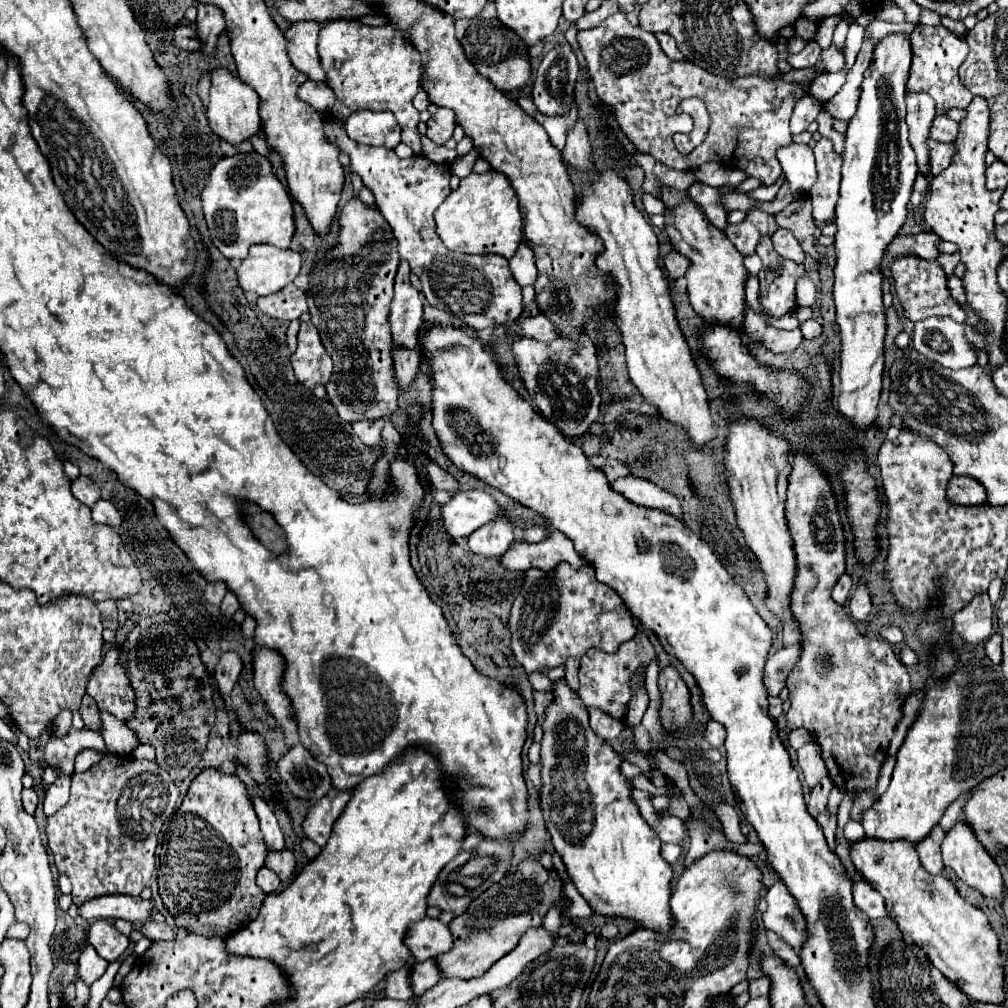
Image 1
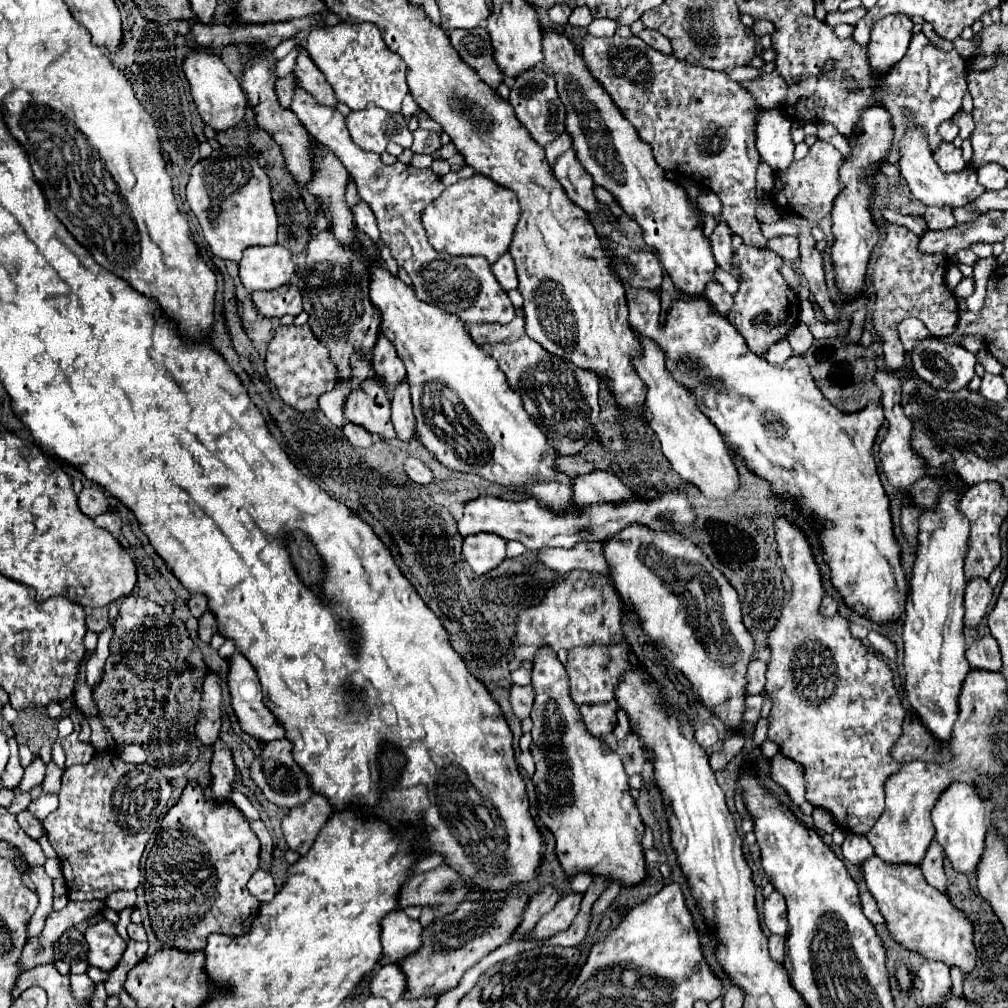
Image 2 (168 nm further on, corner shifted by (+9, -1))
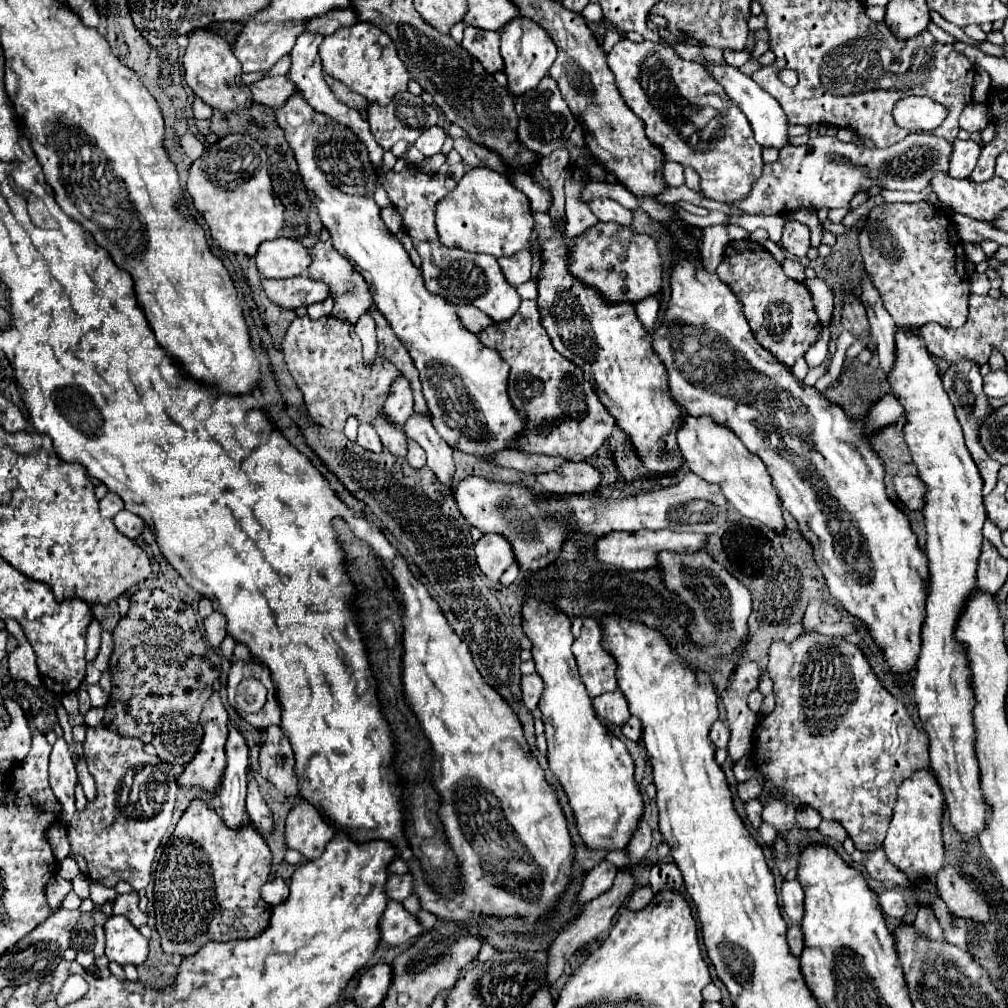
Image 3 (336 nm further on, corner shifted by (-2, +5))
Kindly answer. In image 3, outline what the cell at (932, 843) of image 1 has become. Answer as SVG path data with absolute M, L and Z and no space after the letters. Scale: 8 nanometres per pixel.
M946 864L936 878L938 894L946 902L948 910L964 920L974 922L986 922L988 920L988 902L980 896L976 888L972 888L960 872L956 872L954 866Z

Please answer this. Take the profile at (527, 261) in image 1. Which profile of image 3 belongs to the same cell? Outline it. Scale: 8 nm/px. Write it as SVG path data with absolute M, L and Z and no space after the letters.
M520 250L518 254L506 256L506 258L498 258L498 264L506 276L506 280L518 288L520 284L524 284L526 280L530 280L532 276L532 254L530 250Z

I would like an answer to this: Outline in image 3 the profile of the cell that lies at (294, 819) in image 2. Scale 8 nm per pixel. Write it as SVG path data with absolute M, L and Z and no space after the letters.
M300 800L286 818L286 844L302 852L308 860L318 858L324 846L334 838L336 828L322 812L306 800Z

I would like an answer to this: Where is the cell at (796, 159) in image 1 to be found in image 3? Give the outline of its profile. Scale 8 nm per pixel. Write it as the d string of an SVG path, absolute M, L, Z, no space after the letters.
M706 66L710 70L710 74L724 86L724 90L728 92L728 96L740 106L740 110L746 114L746 118L750 118L750 126L754 130L754 136L758 140L760 146L768 148L778 148L782 150L786 144L790 144L790 134L788 134L788 122L786 122L786 114L782 114L780 104L766 94L752 78L744 76L738 68L734 66Z

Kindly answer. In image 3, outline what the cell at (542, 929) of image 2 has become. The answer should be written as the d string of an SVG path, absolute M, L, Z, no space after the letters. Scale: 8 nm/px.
M600 862L596 868L592 868L586 874L584 884L582 884L582 890L578 894L578 902L580 904L586 904L586 902L598 898L600 894L604 894L606 890L610 890L616 874L618 874L618 868L616 866L606 864L606 862Z

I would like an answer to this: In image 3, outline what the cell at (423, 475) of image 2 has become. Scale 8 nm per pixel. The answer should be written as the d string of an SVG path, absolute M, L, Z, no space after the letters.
M414 440L408 442L406 460L408 460L408 464L410 464L412 468L422 468L422 466L426 466L426 454L424 454L424 450L422 450Z

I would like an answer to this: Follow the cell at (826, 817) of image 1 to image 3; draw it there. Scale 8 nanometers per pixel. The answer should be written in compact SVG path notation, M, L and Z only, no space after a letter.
M824 820L824 822L818 826L818 830L820 830L824 836L836 838L836 840L840 840L840 842L844 842L844 838L848 836L846 830L844 830L844 826L842 826L840 822L834 822L834 820Z

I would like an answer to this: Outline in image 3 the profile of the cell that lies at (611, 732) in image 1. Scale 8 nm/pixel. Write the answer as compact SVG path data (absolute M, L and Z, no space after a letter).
M620 690L594 698L594 710L596 710L600 720L612 722L612 724L618 724L618 726L626 724L628 718L630 718L628 702L626 702L626 698Z

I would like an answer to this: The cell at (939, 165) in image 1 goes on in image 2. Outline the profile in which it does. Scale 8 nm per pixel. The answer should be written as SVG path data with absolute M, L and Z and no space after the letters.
M943 142L941 148L933 152L935 162L943 172L961 172L965 168L965 160L961 156L961 148L955 148L949 142Z

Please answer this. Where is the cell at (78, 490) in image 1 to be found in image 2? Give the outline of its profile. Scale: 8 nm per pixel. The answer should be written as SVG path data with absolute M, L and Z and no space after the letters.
M83 488L83 492L79 494L79 508L89 518L95 518L95 516L107 512L109 502L99 488Z

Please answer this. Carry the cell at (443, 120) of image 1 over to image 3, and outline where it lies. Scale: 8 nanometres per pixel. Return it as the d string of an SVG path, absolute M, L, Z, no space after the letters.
M432 126L430 130L426 130L426 132L414 142L414 146L416 146L424 156L434 156L434 154L438 154L438 152L442 150L444 138L446 138L444 128Z

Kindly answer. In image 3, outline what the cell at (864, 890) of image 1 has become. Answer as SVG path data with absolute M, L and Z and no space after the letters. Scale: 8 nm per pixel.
M886 890L886 892L880 894L880 906L882 906L884 914L890 916L890 918L898 918L900 920L906 914L904 898L902 898L902 894L898 894L894 890L890 890L890 892Z

